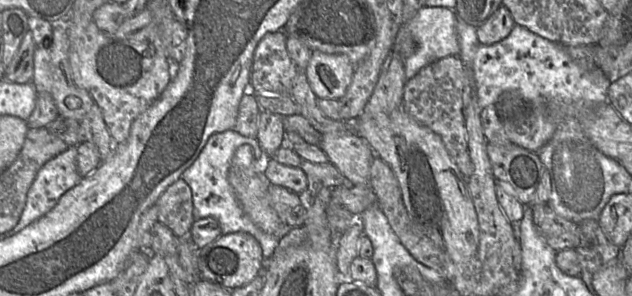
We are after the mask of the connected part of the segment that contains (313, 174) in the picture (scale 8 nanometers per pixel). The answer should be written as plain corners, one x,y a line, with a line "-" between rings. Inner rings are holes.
302,160
300,168
306,173
307,179
308,179
308,187
307,192
310,197
317,197
319,191
322,188
330,187
334,188
337,186
342,185
352,185
356,186
355,184
352,184
339,170
338,168
331,163
330,161
327,163
312,163
308,160

